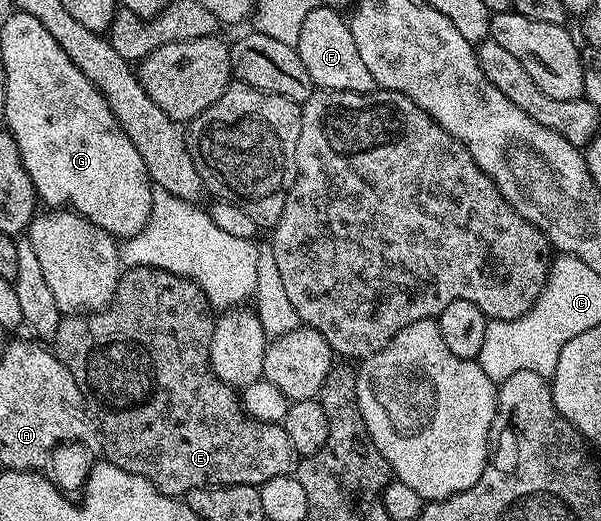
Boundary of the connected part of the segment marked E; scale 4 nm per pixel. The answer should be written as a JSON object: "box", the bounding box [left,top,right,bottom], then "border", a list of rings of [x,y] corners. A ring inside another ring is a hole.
{"box":[54,267,298,497],"border":[[[134,267],[125,270],[120,276],[114,297],[108,306],[100,311],[87,315],[63,316],[58,325],[58,333],[54,340],[54,353],[70,369],[74,381],[78,381],[80,390],[84,392],[95,422],[99,430],[108,440],[104,443],[107,462],[118,465],[118,469],[126,469],[138,477],[146,477],[160,490],[162,495],[184,497],[190,489],[199,487],[229,487],[230,485],[250,485],[259,487],[261,483],[270,481],[270,477],[282,477],[295,472],[298,466],[298,456],[294,445],[290,445],[290,437],[286,437],[286,429],[278,423],[260,423],[252,419],[242,406],[241,396],[237,388],[223,383],[212,371],[210,365],[210,341],[216,324],[213,308],[208,306],[204,292],[195,283],[180,278],[179,275],[169,275],[166,271],[153,271],[150,267]]]}

